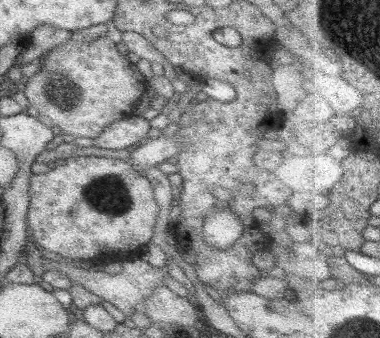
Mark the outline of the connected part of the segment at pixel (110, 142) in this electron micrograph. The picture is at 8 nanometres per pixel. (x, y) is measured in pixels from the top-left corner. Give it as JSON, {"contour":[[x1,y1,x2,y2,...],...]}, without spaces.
{"contour":[[130,115,108,124,93,139,93,145,100,149,126,149,128,145,135,146,146,139,150,126,142,116]]}

